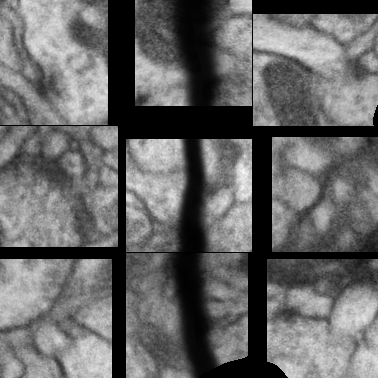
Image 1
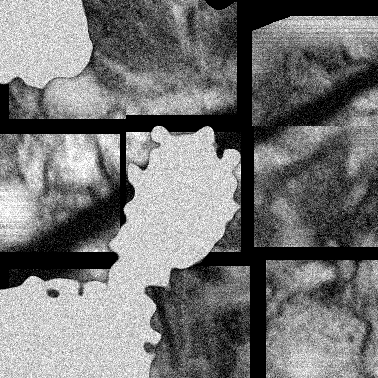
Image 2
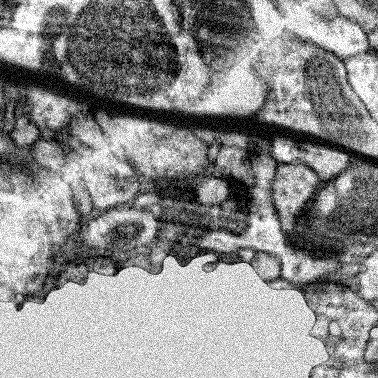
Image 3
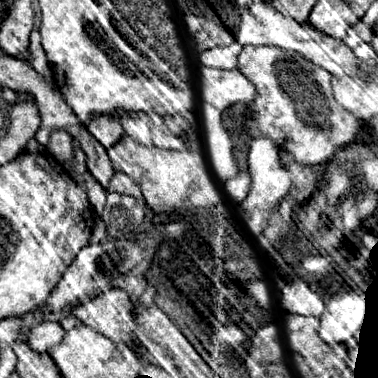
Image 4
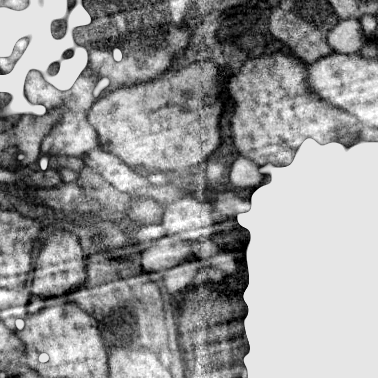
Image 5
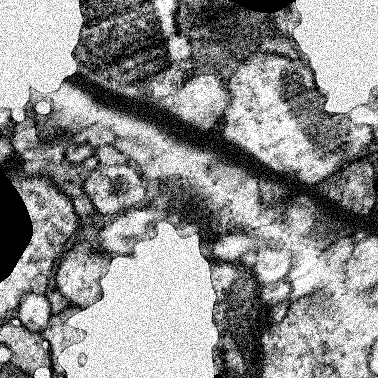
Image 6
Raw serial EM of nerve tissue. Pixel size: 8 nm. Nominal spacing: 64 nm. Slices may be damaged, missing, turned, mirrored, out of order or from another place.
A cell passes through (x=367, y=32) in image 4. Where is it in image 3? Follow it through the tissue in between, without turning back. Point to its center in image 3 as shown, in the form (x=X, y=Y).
(x=377, y=39)

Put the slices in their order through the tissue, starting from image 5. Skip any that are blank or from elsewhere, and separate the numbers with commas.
5, 2, 6, 3, 1, 4

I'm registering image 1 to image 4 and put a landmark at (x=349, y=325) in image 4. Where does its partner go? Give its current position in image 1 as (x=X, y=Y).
(x=358, y=327)

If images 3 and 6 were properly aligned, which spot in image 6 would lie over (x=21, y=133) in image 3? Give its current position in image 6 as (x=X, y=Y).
(x=46, y=134)

